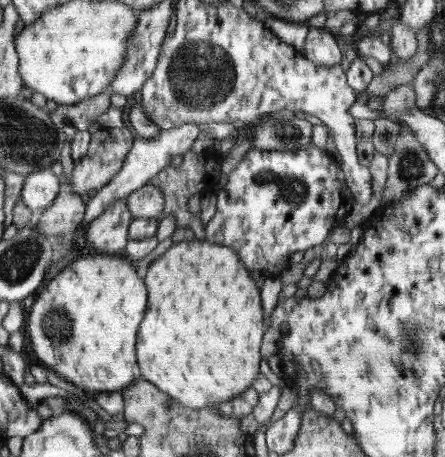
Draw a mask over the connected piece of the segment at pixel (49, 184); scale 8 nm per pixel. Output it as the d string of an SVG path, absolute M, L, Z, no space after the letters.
M38 170L27 174L21 191L21 199L31 210L46 210L58 196L59 176L50 170Z

